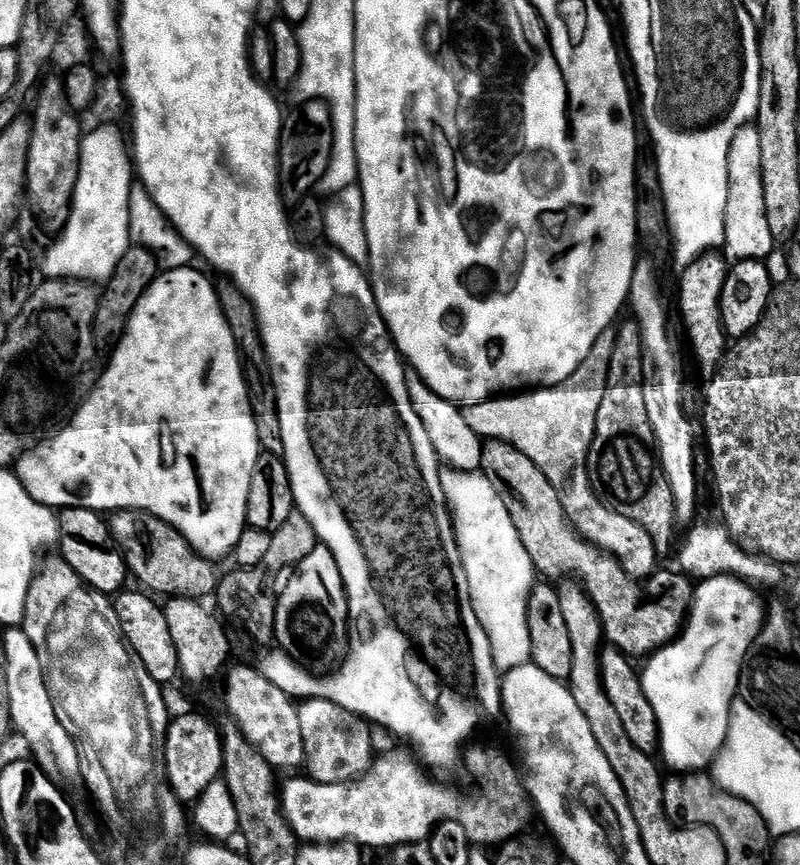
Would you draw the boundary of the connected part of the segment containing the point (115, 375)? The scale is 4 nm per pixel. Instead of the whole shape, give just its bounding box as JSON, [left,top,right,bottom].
[14,266,262,562]

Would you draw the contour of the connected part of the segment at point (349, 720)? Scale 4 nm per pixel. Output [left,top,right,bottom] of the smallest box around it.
[300,700,374,784]

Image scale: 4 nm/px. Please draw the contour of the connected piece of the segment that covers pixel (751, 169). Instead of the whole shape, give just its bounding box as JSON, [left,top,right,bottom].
[724,126,774,261]

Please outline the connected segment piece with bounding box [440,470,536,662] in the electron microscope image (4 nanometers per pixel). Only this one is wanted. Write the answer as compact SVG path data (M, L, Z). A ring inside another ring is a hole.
M447 470L440 476L440 488L444 491L444 496L448 499L448 504L452 507L452 520L456 523L456 544L460 547L460 560L462 562L462 568L466 574L466 582L468 584L468 592L470 598L474 604L474 614L481 626L486 630L490 644L492 646L491 653L493 659L500 662L502 658L508 657L511 652L514 655L522 655L522 658L527 657L532 650L530 646L529 636L529 624L528 624L528 606L529 598L532 596L532 590L536 585L536 578L534 578L534 568L536 568L536 562L530 558L529 551L526 550L525 544L522 542L518 530L514 526L514 518L510 518L510 510L506 506L503 495L495 483L483 471L464 472L457 470ZM512 641L514 646L511 648L508 646L509 642Z

